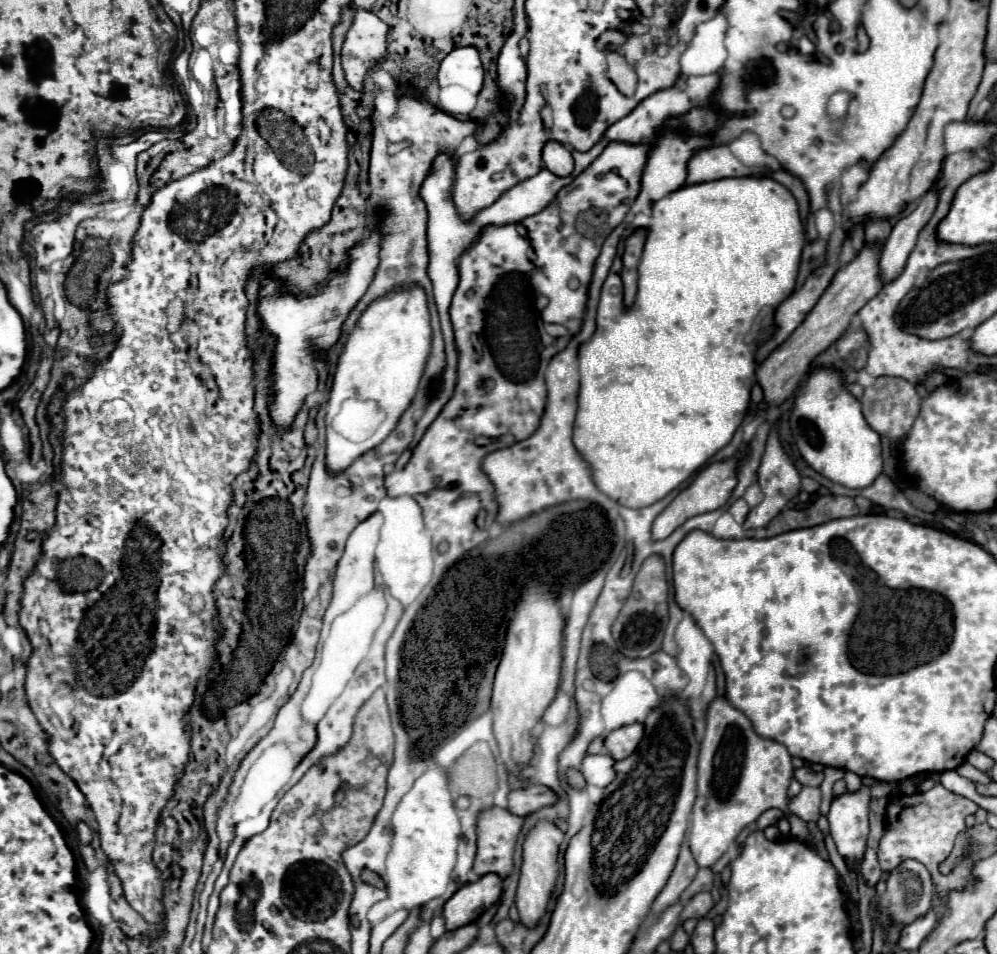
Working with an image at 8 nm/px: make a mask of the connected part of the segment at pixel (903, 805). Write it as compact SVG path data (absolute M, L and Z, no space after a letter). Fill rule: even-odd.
M933 772L931 776L935 780L935 786L931 790L927 790L927 792L909 794L909 796L907 794L889 796L887 826L885 826L885 834L883 834L881 842L879 842L879 864L881 864L881 868L885 872L895 870L907 858L913 858L913 860L925 864L925 868L933 876L933 884L935 884L937 896L945 902L949 892L963 890L967 886L967 882L971 880L971 872L973 872L975 862L965 854L963 860L959 862L959 866L955 866L949 876L943 876L939 872L939 864L951 854L957 834L967 832L965 818L975 814L979 810L979 806L975 802L971 802L969 798L965 798L965 796L949 792L939 782L939 774L937 772Z

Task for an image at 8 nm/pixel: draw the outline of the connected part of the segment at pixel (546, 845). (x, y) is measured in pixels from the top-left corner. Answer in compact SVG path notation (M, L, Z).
M545 820L535 824L535 828L525 838L523 866L521 866L521 878L519 878L519 888L517 888L517 896L515 896L515 906L519 910L521 924L527 928L535 928L547 912L547 904L555 890L557 876L559 876L557 858L559 858L561 842L563 842L563 832L553 822L545 822Z

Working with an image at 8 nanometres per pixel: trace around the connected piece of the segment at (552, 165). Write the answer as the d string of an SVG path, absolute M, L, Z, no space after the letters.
M547 142L543 150L543 164L555 176L569 176L573 172L571 150L561 146L559 142Z

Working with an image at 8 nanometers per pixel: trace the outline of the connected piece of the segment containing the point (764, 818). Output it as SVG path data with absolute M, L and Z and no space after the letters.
M767 810L767 812L763 812L763 814L757 818L755 828L757 828L757 830L765 830L767 826L777 824L779 818L783 818L783 812L781 812L781 810Z

